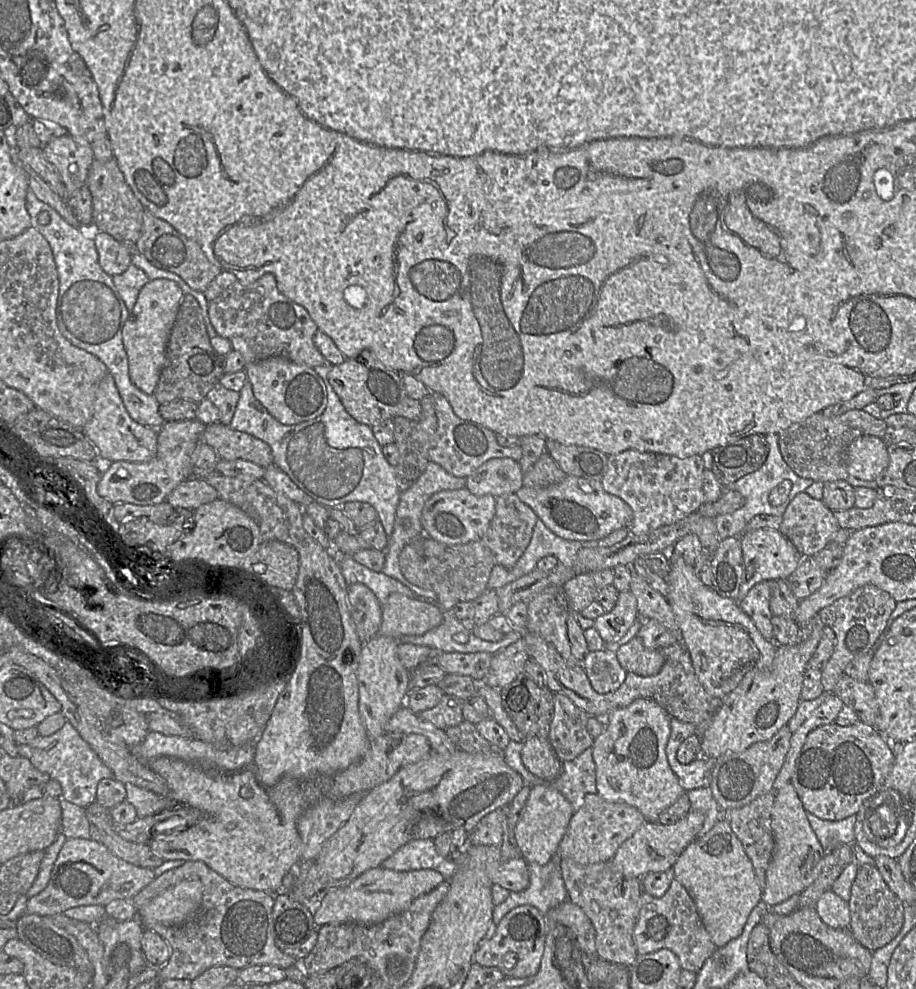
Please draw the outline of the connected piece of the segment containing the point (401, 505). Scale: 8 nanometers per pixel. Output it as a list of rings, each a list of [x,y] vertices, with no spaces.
[[[428,461],[426,469],[419,478],[407,490],[400,494],[400,499],[396,509],[394,529],[392,534],[388,537],[388,545],[384,550],[385,564],[382,569],[382,573],[398,580],[401,584],[413,591],[417,596],[428,599],[436,599],[436,594],[433,591],[418,587],[409,582],[403,576],[399,566],[399,554],[411,540],[424,534],[421,524],[421,514],[428,499],[440,491],[458,490],[464,487],[466,487],[466,478],[453,476],[437,463]]]

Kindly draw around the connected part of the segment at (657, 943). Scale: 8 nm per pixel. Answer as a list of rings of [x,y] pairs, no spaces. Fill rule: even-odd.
[[[675,879],[661,897],[653,897],[647,893],[642,894],[633,938],[639,955],[663,948],[670,949],[677,955],[682,969],[695,973],[702,968],[716,949],[693,899],[686,888]]]

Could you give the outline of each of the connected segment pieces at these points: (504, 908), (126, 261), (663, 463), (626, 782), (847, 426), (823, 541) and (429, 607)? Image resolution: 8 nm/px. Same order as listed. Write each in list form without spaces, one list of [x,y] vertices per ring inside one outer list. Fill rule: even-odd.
[[[557,854],[546,865],[529,866],[529,886],[520,892],[510,892],[505,901],[494,906],[492,922],[497,925],[512,909],[531,905],[542,914],[567,900],[567,890],[562,877],[562,859]]]
[[[96,232],[94,236],[98,262],[110,276],[124,273],[131,265],[132,246],[115,240],[112,236]]]
[[[625,450],[608,456],[607,470],[601,483],[607,493],[619,497],[631,508],[632,521],[627,528],[629,532],[645,535],[682,520],[705,503],[704,469],[700,455],[679,458],[668,454]]]
[[[638,698],[625,707],[610,711],[603,718],[604,730],[594,739],[593,761],[596,769],[596,793],[609,802],[626,803],[637,808],[647,822],[656,823],[660,813],[669,808],[685,791],[669,766],[666,747],[670,737],[670,716],[657,702]]]
[[[850,409],[835,417],[817,412],[780,431],[779,449],[787,465],[801,478],[814,482],[847,480],[847,448],[850,443],[861,435],[882,438],[887,426],[884,419],[873,417],[863,409]]]
[[[798,493],[785,510],[779,531],[803,557],[818,554],[840,529],[834,512],[821,499]]]
[[[392,593],[382,605],[379,634],[394,639],[422,635],[439,626],[445,611],[438,605]]]

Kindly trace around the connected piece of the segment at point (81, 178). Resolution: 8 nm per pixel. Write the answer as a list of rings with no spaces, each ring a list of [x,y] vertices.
[[[65,134],[41,149],[47,161],[57,170],[68,198],[75,195],[86,184],[89,169],[95,160],[92,146]]]

